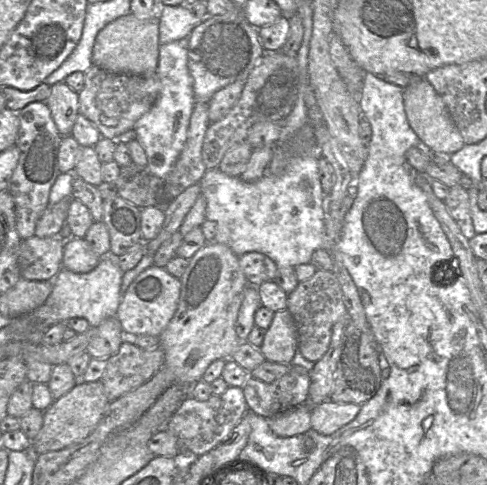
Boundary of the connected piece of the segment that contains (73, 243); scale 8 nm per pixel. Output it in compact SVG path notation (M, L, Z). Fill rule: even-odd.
M72 237L64 242L62 268L74 273L88 273L97 267L100 259L84 238Z

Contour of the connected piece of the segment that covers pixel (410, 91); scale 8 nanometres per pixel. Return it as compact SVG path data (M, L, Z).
M425 78L417 84L409 84L404 88L403 102L410 127L432 151L453 154L465 145L463 137L451 118L445 102Z

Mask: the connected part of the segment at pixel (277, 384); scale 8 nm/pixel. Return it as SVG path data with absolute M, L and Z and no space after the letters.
M291 365L287 374L272 383L249 376L242 387L248 411L266 419L305 405L311 383L310 371Z

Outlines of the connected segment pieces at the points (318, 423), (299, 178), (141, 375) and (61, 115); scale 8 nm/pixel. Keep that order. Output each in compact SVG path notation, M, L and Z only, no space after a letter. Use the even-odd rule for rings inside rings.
M327 400L311 407L311 429L322 435L331 435L356 418L361 405L335 403Z
M316 154L295 156L290 160L284 171L279 175L265 174L260 179L253 182L245 182L240 177L228 176L223 173L219 167L207 170L201 178L199 185L201 187L201 195L204 196L207 201L206 219L216 223L216 236L213 242L227 245L237 256L241 256L249 252L263 253L272 259L278 267L295 268L300 264L309 264L314 251L324 248L325 243L325 213L323 210L324 193L318 177L318 158L319 156L316 156ZM308 195L311 195L313 199L313 203L310 205L307 204Z
M123 341L119 351L107 359L101 382L108 400L114 401L136 390L164 367L165 354L161 347L145 350Z
M66 82L51 86L51 93L45 101L62 137L72 135L72 129L79 113L79 95Z

